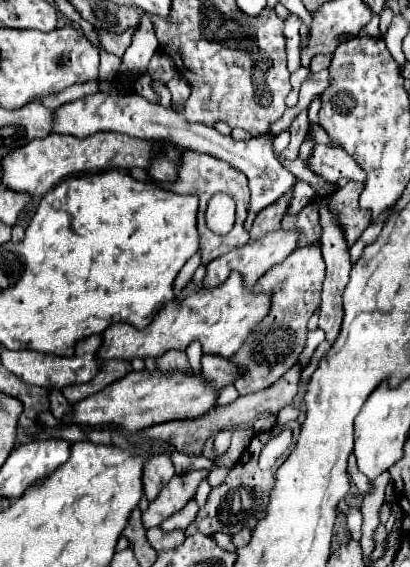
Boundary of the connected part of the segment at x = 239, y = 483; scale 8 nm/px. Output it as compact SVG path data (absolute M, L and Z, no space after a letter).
M254 436L250 446L240 456L240 460L230 468L224 484L220 484L218 488L212 488L204 508L198 510L194 522L186 528L186 534L200 532L200 534L212 536L216 532L226 532L232 536L246 526L254 528L258 524L258 520L266 514L268 494L274 486L274 472L286 458L288 458L288 452L284 452L270 470L258 470L258 446L256 446L256 436Z

